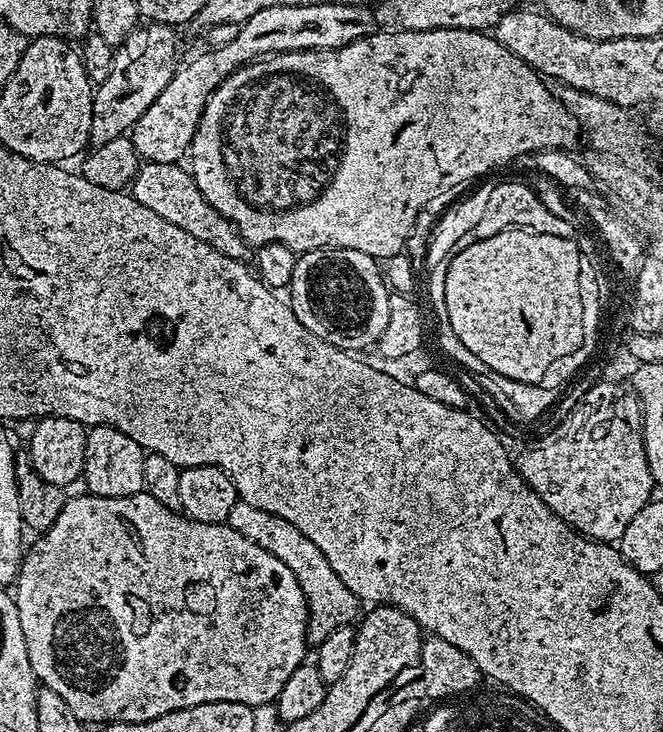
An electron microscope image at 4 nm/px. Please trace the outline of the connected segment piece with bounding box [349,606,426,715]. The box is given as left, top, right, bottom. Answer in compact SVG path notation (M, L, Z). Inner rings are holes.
M376 606L365 611L359 621L356 632L355 649L353 658L349 664L352 669L352 704L355 707L355 714L363 711L366 703L373 703L379 692L384 692L388 684L396 680L399 672L407 670L411 664L415 665L420 658L420 648L424 645L426 636L420 624L416 621L408 622L402 628L403 615L395 612L390 606Z

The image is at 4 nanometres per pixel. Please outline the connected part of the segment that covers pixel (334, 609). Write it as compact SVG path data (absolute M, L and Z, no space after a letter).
M238 502L234 510L230 510L226 523L250 538L250 542L258 542L262 550L270 550L278 562L286 562L290 574L298 578L298 586L302 586L302 594L308 603L308 639L313 645L319 646L330 634L357 619L362 601L348 589L342 578L338 578L338 574L334 574L334 566L326 562L326 554L322 554L322 550L318 550L318 546L314 546L314 542L310 542L310 538L306 538L298 526L294 526L294 522L286 522L286 518L278 518L266 510Z

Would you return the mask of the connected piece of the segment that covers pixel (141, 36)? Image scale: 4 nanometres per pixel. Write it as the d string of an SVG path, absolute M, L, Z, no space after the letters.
M145 23L138 26L114 51L114 66L110 78L95 89L92 97L93 145L105 144L122 135L120 120L135 122L150 110L150 106L166 90L166 86L178 71L176 64L176 32L171 24Z

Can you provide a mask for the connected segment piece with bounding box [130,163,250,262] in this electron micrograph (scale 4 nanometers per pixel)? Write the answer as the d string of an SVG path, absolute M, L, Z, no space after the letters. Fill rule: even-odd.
M145 163L136 173L130 185L130 194L139 204L145 204L158 218L166 218L174 226L186 230L186 234L194 234L202 242L206 242L214 250L218 250L226 258L244 262L249 258L250 246L244 235L228 217L223 216L206 200L202 190L198 190L195 178L187 167L175 164Z

